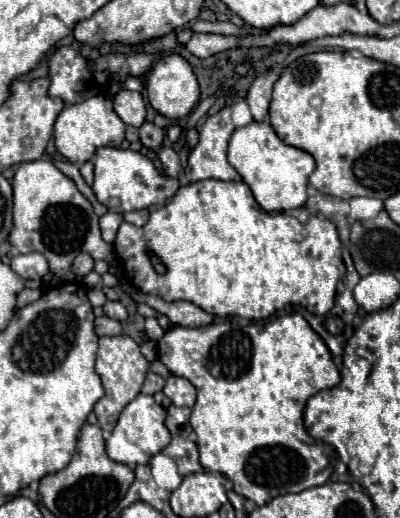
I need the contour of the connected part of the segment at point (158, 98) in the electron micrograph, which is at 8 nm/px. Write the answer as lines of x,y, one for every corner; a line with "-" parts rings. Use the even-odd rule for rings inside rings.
177,52
173,54
167,54
165,58
161,58
153,70
149,72
149,78
145,82
145,90
147,90
147,98
149,98
149,104
165,118
171,118
171,120
181,120
185,118
193,108
195,104
199,102
199,82
195,78
195,72
191,68
191,64

